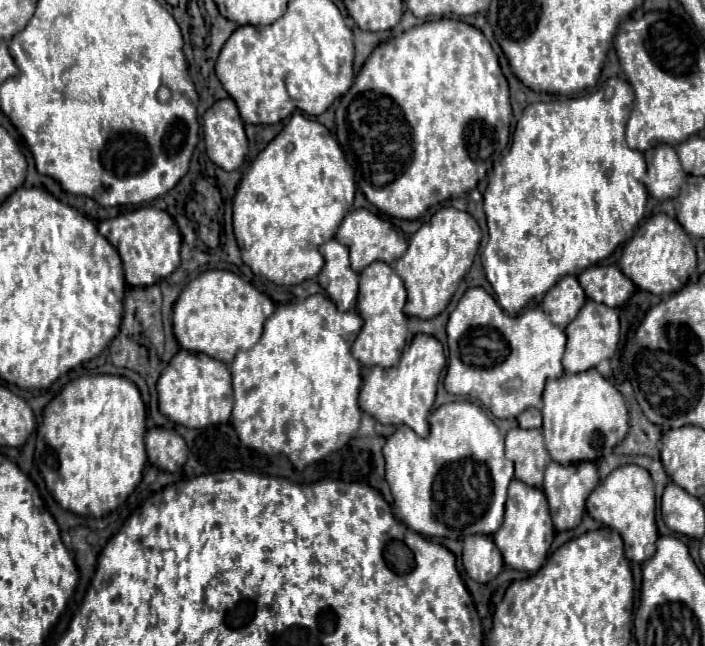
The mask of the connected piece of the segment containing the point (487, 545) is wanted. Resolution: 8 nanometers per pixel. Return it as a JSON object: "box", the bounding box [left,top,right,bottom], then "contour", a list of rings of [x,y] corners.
{"box":[462,535,504,583],"contour":[[[468,535],[464,537],[462,565],[470,579],[488,583],[500,573],[504,559],[490,535]]]}

